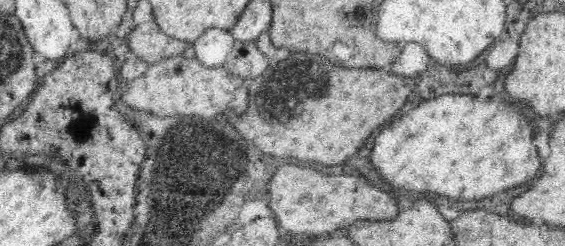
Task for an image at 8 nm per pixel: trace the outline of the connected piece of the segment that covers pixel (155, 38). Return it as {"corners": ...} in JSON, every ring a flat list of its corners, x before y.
{"corners":[[154,19,137,25,128,35,128,44,133,53,150,64,169,55,193,56,196,53,194,41,166,33]]}

